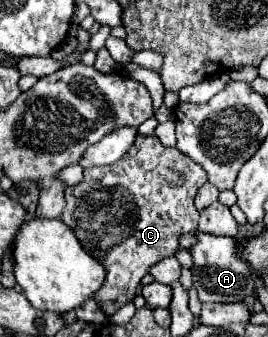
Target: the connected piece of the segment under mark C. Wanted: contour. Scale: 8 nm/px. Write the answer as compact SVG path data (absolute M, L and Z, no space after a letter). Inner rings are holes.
M137 134L133 146L115 164L83 170L83 180L77 186L65 190L67 204L61 214L63 222L75 232L83 250L99 260L107 272L103 286L93 296L107 316L113 316L125 302L135 298L135 290L141 278L147 274L147 268L155 264L155 260L163 260L163 256L175 254L175 250L179 248L177 238L181 234L197 230L199 212L193 206L193 198L205 182L207 174L203 172L203 168L183 156L177 148L165 148L155 134Z

